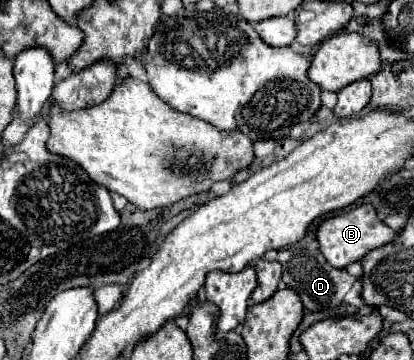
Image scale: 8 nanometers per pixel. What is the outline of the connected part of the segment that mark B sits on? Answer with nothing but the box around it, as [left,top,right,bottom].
[318,204,398,268]

